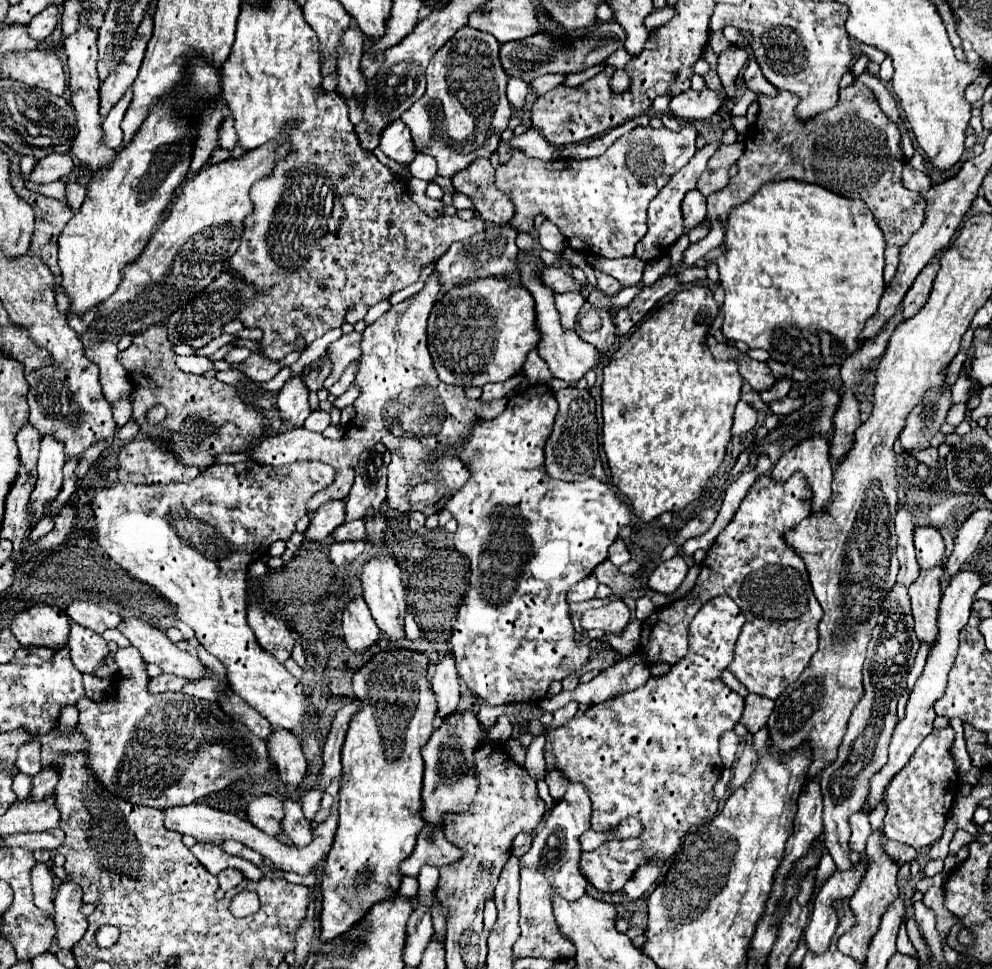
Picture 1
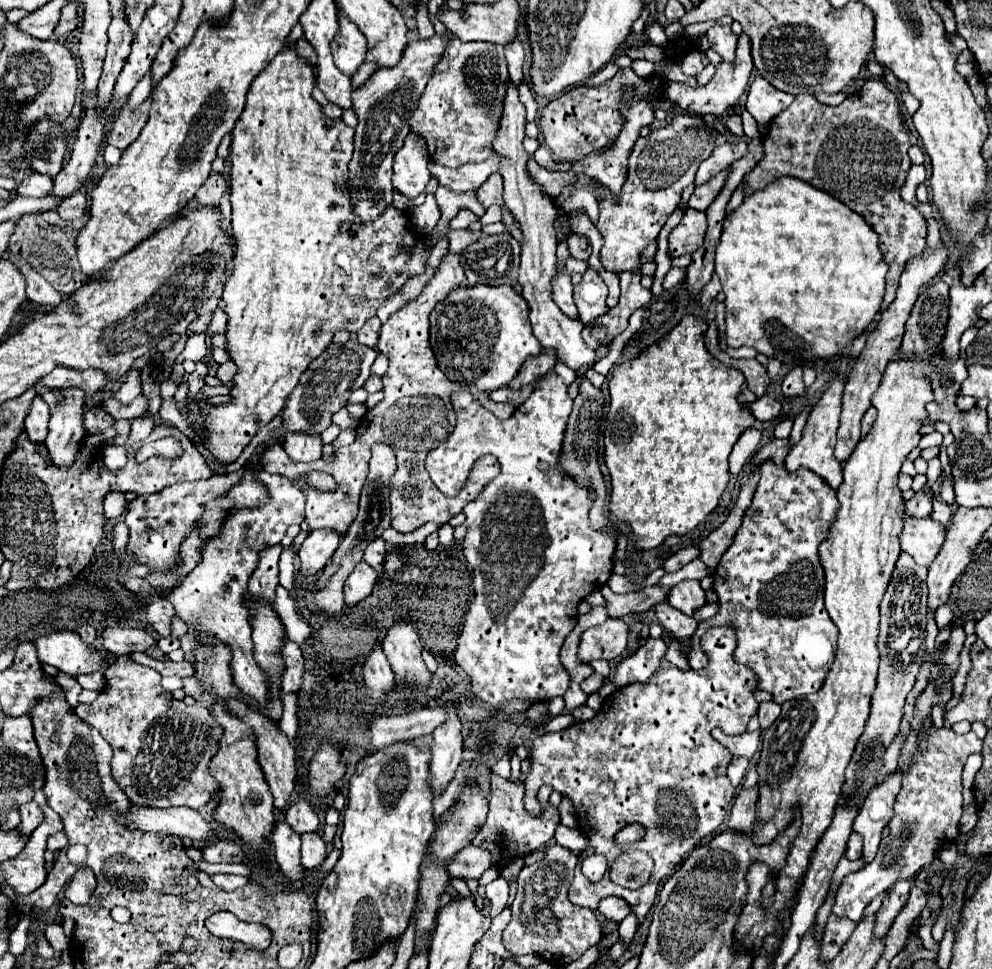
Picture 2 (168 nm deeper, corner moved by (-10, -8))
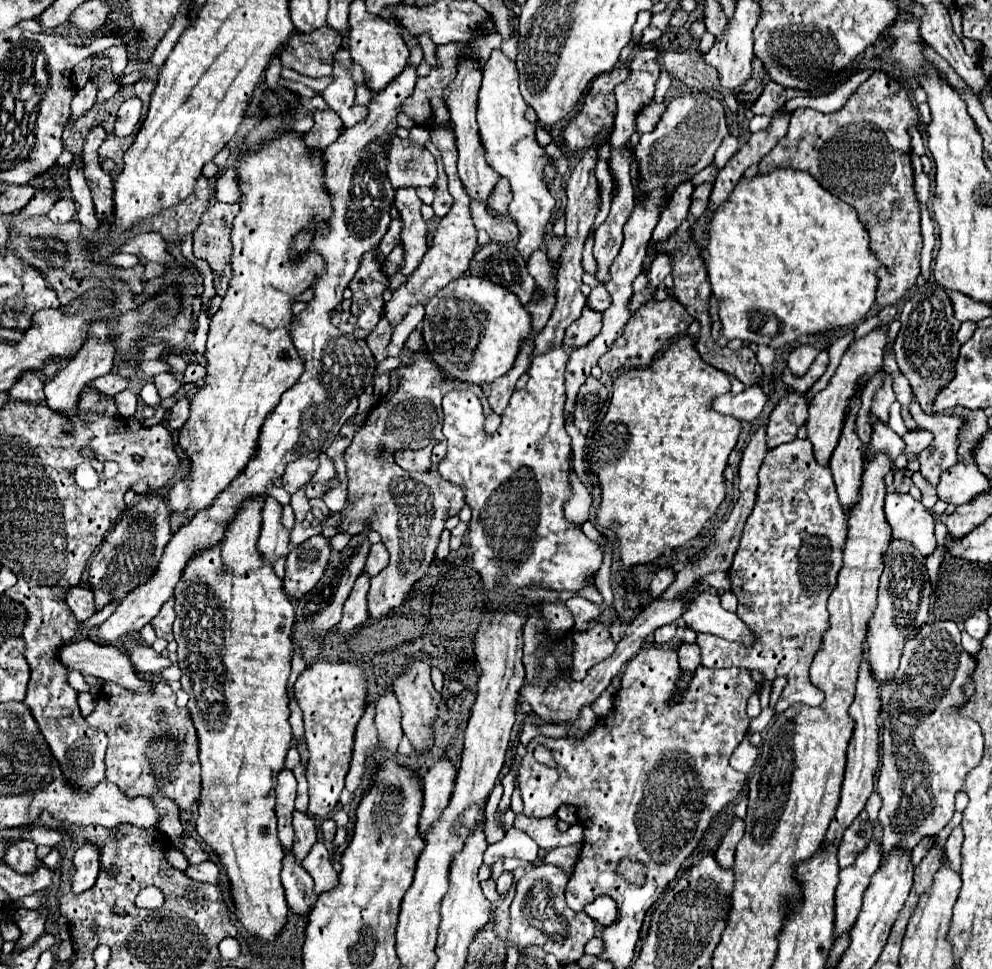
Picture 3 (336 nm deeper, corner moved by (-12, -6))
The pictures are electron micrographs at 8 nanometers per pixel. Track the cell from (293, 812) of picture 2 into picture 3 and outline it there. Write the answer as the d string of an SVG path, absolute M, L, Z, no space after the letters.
M294 812L294 856L296 856L296 862L302 862L304 856L308 856L312 844L318 842L318 834L316 834L316 826L314 826L314 818L312 816L306 816L306 814L300 814L300 812Z

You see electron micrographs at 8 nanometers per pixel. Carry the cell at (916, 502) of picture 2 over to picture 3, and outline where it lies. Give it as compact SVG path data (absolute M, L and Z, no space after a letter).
M914 396L910 402L910 414L920 428L926 428L934 434L932 444L920 452L918 462L922 476L936 486L940 474L958 462L958 432L964 426L964 418L956 414L926 414Z

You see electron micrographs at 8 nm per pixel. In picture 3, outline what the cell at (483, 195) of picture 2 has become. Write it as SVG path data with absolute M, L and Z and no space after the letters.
M500 178L500 182L496 184L496 188L494 188L494 192L492 192L490 200L488 200L488 208L492 208L492 210L496 210L498 214L506 216L510 200L512 200L512 192L510 192L510 188L508 188L508 180Z

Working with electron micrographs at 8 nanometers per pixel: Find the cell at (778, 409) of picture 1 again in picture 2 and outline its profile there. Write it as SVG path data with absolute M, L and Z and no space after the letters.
M770 396L758 398L754 404L748 404L748 408L756 416L756 420L760 420L760 422L770 422L782 414L782 404Z

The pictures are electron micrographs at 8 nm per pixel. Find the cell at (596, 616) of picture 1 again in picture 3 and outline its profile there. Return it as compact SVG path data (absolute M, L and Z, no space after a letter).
M594 624L586 632L576 632L572 680L584 680L584 676L588 674L588 668L612 656L614 650L616 650L616 642L608 632L608 624Z

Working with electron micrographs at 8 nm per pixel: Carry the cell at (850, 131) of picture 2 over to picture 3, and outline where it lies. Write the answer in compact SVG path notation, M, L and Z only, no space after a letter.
M876 70L866 82L862 82L856 92L848 98L848 102L838 110L838 112L832 112L832 114L822 114L818 110L812 110L812 108L798 108L792 112L792 118L790 118L790 128L788 128L788 134L760 160L760 174L768 174L772 172L774 168L794 168L794 170L806 170L810 172L828 192L832 192L834 196L838 196L840 200L844 200L846 204L850 204L852 208L856 208L858 212L858 218L860 222L864 224L866 232L870 234L870 250L872 254L880 260L880 268L876 270L876 276L878 276L878 286L876 286L876 304L880 308L884 306L892 306L896 302L900 302L900 298L916 284L916 278L920 274L920 252L922 252L922 234L920 234L920 206L918 206L918 200L916 200L916 188L914 188L914 170L912 170L912 162L910 162L910 134L908 134L908 128L910 126L918 126L920 118L918 118L918 112L916 112L916 106L912 104L912 98L910 98L910 92L906 90L904 84L896 82L892 76L888 76L884 70Z

